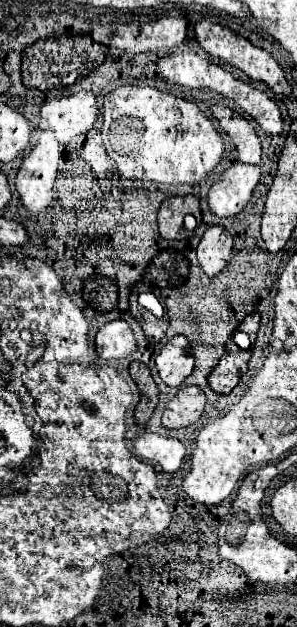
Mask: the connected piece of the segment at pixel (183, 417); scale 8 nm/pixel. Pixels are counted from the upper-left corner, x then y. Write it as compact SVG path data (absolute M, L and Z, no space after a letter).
M192 385L182 389L164 409L162 425L168 429L180 429L196 423L202 417L206 397L200 387Z

